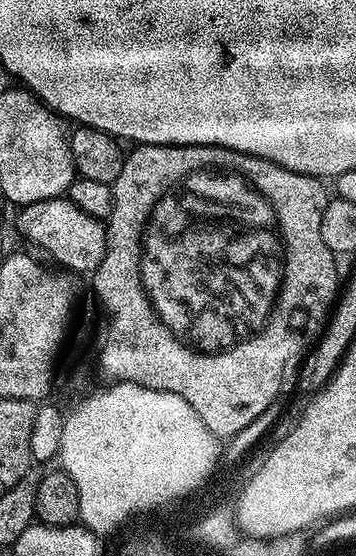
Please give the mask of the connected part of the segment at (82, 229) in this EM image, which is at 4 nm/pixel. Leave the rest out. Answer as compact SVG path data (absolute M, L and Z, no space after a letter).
M67 196L30 203L17 213L20 214L16 217L16 225L24 236L23 240L41 246L52 261L57 261L53 261L57 266L76 275L88 275L102 263L108 250L108 230L105 222L94 215L86 215L82 207L74 207L74 203Z

